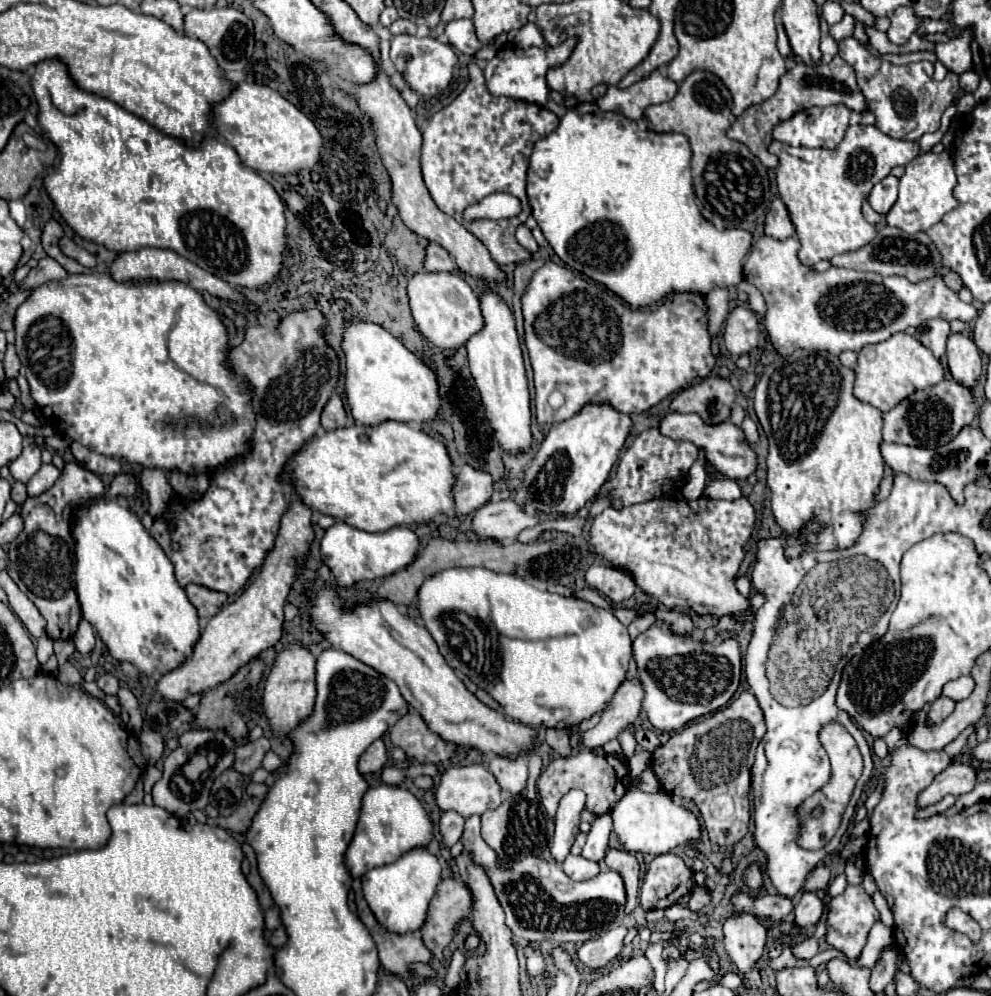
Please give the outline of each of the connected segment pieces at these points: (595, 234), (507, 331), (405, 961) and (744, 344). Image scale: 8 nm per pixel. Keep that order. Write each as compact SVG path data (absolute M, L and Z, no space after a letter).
M580 102L574 108L570 108L564 118L560 120L560 126L546 138L538 140L534 144L534 152L530 156L530 166L528 166L528 182L526 182L526 192L528 200L532 206L532 216L536 218L538 226L542 228L546 240L554 248L554 252L574 270L582 272L584 276L604 284L608 290L618 294L624 302L628 302L634 308L646 308L654 306L660 298L664 298L670 292L700 292L708 294L714 288L730 288L738 286L742 282L742 258L748 254L752 246L752 234L744 228L724 228L718 230L710 220L706 220L696 206L694 198L694 186L692 186L692 174L690 174L690 144L684 134L676 132L644 132L638 128L634 120L628 120L626 116L618 112L604 112L598 108L596 102Z
M486 290L480 296L480 308L484 316L484 328L474 334L466 344L470 372L480 390L484 414L490 420L490 426L502 452L518 456L522 452L528 452L532 446L532 410L520 340L514 328L514 316L510 308L502 302L502 298L492 290Z
M358 880L354 882L354 890L356 890L358 916L364 922L364 926L370 930L372 938L376 940L382 968L390 974L398 974L404 980L412 980L416 974L410 970L410 964L428 964L432 960L432 952L424 946L422 936L418 932L406 934L406 936L390 934L386 928L382 928L376 922L374 914L370 912L368 904L364 902Z
M738 306L726 320L724 344L732 356L748 354L760 342L760 324L754 310L748 306Z

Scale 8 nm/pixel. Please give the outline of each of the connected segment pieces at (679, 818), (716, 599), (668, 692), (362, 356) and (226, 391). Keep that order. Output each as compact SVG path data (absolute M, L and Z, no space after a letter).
M628 790L614 806L612 818L614 818L614 832L618 834L622 848L630 852L644 852L658 856L674 850L678 844L684 846L688 842L700 840L700 820L690 810L676 804L664 792L646 794L642 790Z
M664 498L620 510L608 506L594 518L590 544L612 566L626 568L638 580L638 586L658 604L678 610L688 608L700 616L724 616L730 612L744 624L750 624L754 614L746 610L748 598L736 590L734 578L754 520L754 508L746 498L736 502Z
M650 626L632 642L632 648L638 662L638 678L646 688L642 708L656 730L680 730L690 720L722 708L738 690L742 658L734 638L712 644L702 638L696 640L692 634L676 634L662 626Z
M370 322L350 324L342 350L346 354L346 398L356 422L376 426L386 420L408 424L436 420L442 406L436 372L382 326Z
M72 274L66 280L46 282L40 288L36 288L30 294L30 298L24 304L20 304L14 326L16 326L16 350L18 350L18 358L22 362L22 368L24 368L24 376L28 378L32 398L42 408L42 414L46 416L46 420L58 432L62 430L64 436L68 436L70 440L80 442L82 446L92 448L94 452L98 452L102 456L116 458L116 460L122 460L128 464L140 464L142 468L160 468L166 472L180 470L184 474L198 474L198 472L208 474L208 472L214 472L214 468L210 468L210 460L178 460L178 466L170 466L170 464L162 462L166 458L162 458L158 452L150 452L150 434L152 432L170 432L170 428L174 428L174 432L202 432L202 428L210 428L210 432L222 432L222 428L230 428L230 424L234 424L234 420L238 420L238 418L254 420L255 413L252 410L254 390L250 388L250 382L244 376L236 374L226 364L226 352L230 352L228 328L224 326L218 312L202 300L200 292L196 292L188 284L182 284L182 282L122 284L122 282L114 282L108 274L102 274L102 276Z

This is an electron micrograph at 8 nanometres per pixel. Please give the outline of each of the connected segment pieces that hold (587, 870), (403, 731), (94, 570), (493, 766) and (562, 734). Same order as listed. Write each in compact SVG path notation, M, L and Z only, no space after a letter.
M570 854L562 862L562 870L564 870L566 876L570 876L572 880L578 880L578 882L580 880L590 880L590 878L594 878L600 872L596 862L590 862L584 856L574 856L574 854Z
M408 712L398 720L398 724L390 728L390 740L394 746L400 746L408 758L418 762L440 764L454 754L454 746L430 732L418 712Z
M98 498L74 514L78 544L76 592L82 616L96 626L110 656L134 664L144 676L182 666L200 638L198 612L174 578L174 566L138 516L116 500Z
M494 756L490 760L490 772L494 774L502 792L520 794L528 780L528 760L526 760L526 756L520 756L516 760L510 760L504 756Z
M550 728L548 730L548 744L562 756L568 756L570 754L570 736L566 730L556 730L556 728Z

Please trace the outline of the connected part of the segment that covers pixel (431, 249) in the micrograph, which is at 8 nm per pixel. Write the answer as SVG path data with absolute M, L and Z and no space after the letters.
M430 242L426 248L426 266L424 268L428 272L452 272L454 260L442 246Z

